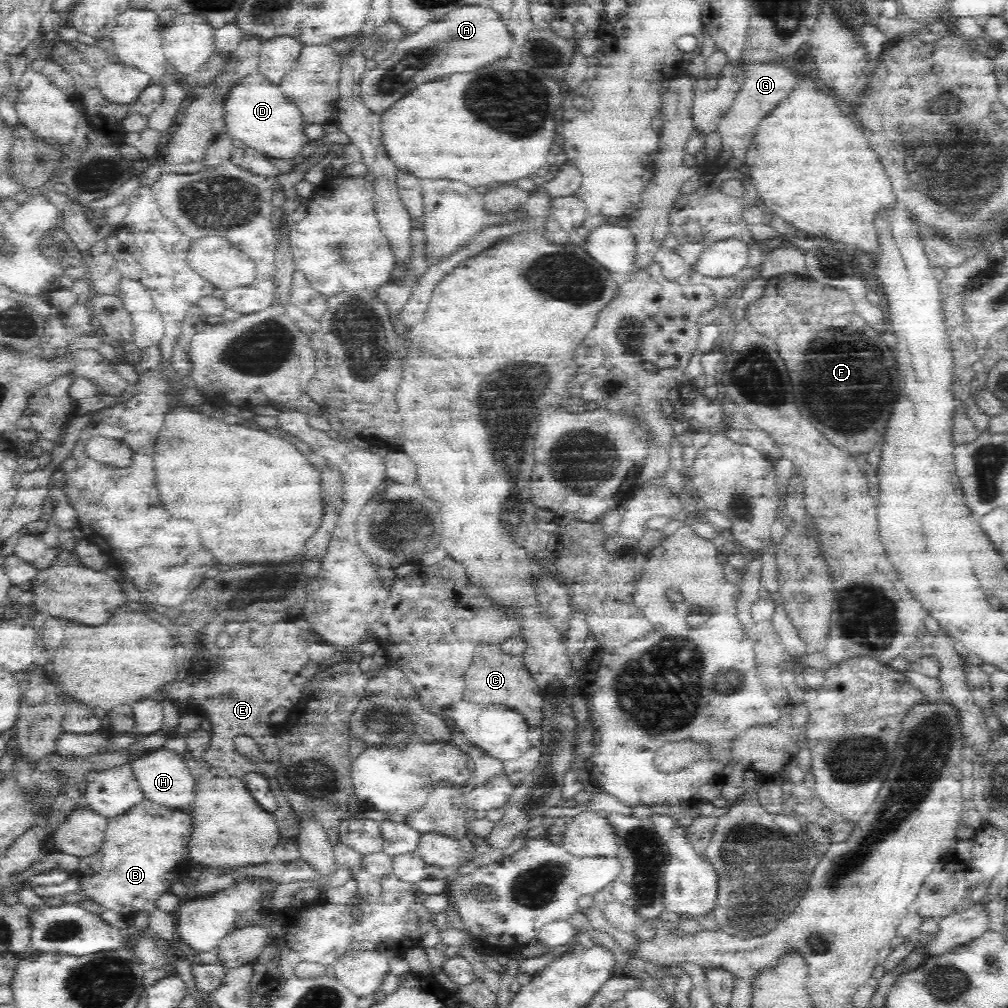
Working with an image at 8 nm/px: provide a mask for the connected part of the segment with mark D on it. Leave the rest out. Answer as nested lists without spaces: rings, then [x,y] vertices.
[[[258,72],[246,76],[228,92],[224,114],[225,126],[232,138],[270,159],[292,160],[302,154],[304,146],[310,141],[306,135],[307,124],[300,107],[284,96],[279,86],[274,86]]]

